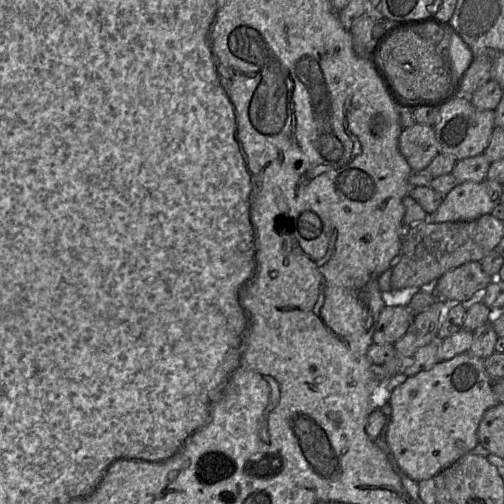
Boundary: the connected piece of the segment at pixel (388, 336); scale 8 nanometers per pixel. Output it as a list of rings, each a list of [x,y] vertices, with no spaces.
[[[385,305],[372,336],[373,344],[394,344],[406,334],[413,320],[407,305]]]

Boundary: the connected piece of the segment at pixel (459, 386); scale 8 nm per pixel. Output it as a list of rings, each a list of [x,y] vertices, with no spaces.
[[[462,353],[422,371],[390,393],[387,443],[400,469],[417,483],[429,479],[470,453],[478,444],[478,428],[484,414],[498,404],[485,370],[485,360]]]

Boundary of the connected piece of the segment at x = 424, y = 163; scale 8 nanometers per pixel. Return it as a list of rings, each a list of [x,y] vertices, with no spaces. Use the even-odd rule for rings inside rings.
[[[419,123],[401,131],[398,147],[412,173],[424,172],[440,153],[434,127]]]

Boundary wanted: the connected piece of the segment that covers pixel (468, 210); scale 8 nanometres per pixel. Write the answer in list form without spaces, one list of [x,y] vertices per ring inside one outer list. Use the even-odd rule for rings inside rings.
[[[485,179],[482,182],[458,183],[442,200],[429,219],[435,223],[449,221],[471,221],[500,204],[502,185]]]

